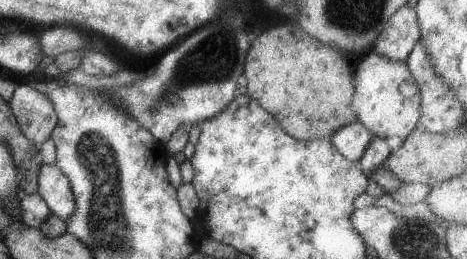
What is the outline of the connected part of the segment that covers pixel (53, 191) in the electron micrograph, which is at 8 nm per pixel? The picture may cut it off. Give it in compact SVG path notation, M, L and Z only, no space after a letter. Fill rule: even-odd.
M42 163L37 182L37 194L48 204L51 213L67 222L76 209L68 177L56 164Z

